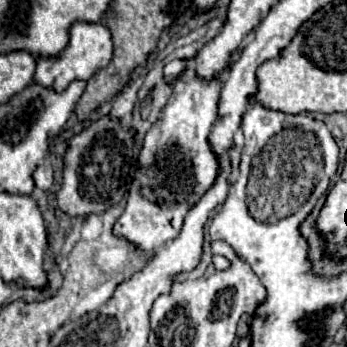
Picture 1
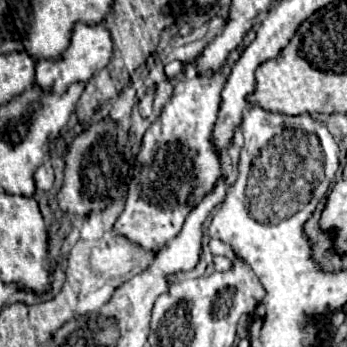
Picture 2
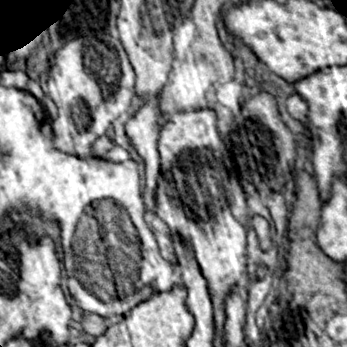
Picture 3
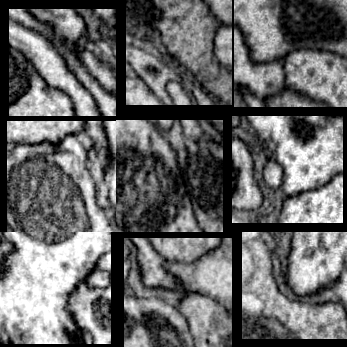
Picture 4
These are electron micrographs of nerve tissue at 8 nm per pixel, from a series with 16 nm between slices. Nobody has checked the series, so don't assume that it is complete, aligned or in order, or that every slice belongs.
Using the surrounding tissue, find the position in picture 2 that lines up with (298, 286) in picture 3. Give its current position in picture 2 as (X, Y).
(152, 34)

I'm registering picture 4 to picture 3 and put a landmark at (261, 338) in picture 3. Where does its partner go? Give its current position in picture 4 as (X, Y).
(108, 40)

